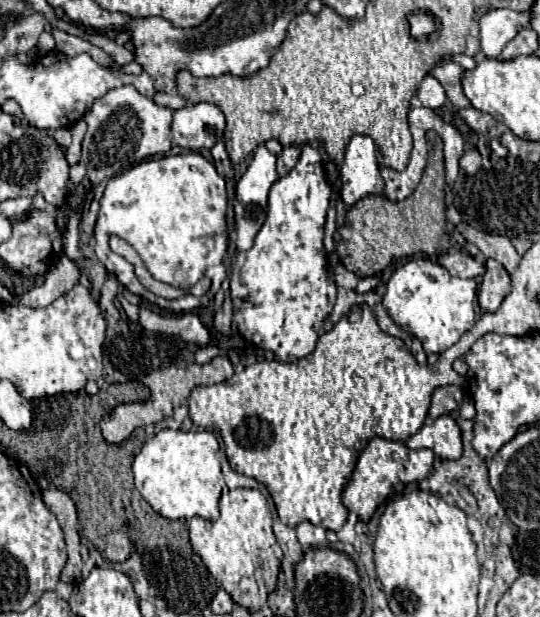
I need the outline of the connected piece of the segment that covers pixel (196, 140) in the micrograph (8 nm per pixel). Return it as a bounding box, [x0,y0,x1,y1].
[172,103,224,149]

